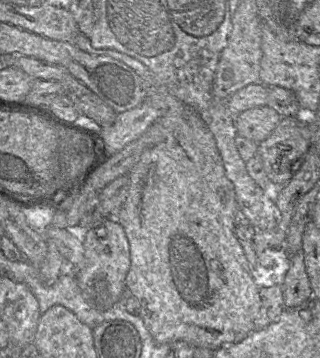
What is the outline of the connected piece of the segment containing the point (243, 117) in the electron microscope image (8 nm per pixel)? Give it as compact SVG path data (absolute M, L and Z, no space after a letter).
M270 107L253 108L236 116L237 133L241 137L260 143L273 133L283 118Z

